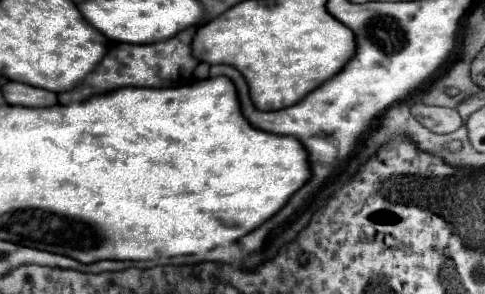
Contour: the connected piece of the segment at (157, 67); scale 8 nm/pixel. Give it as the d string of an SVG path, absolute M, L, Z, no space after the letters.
M190 26L188 30L182 30L182 34L176 34L164 42L154 42L154 44L116 44L112 42L108 46L106 56L102 62L96 66L88 78L84 78L72 92L60 92L58 102L60 104L72 104L72 102L82 102L90 96L96 96L98 92L110 92L122 86L146 86L146 88L168 88L168 86L178 86L178 54L180 54L180 84L190 84L194 80L194 68L198 66L198 60L192 56L192 38L194 38L196 26Z

